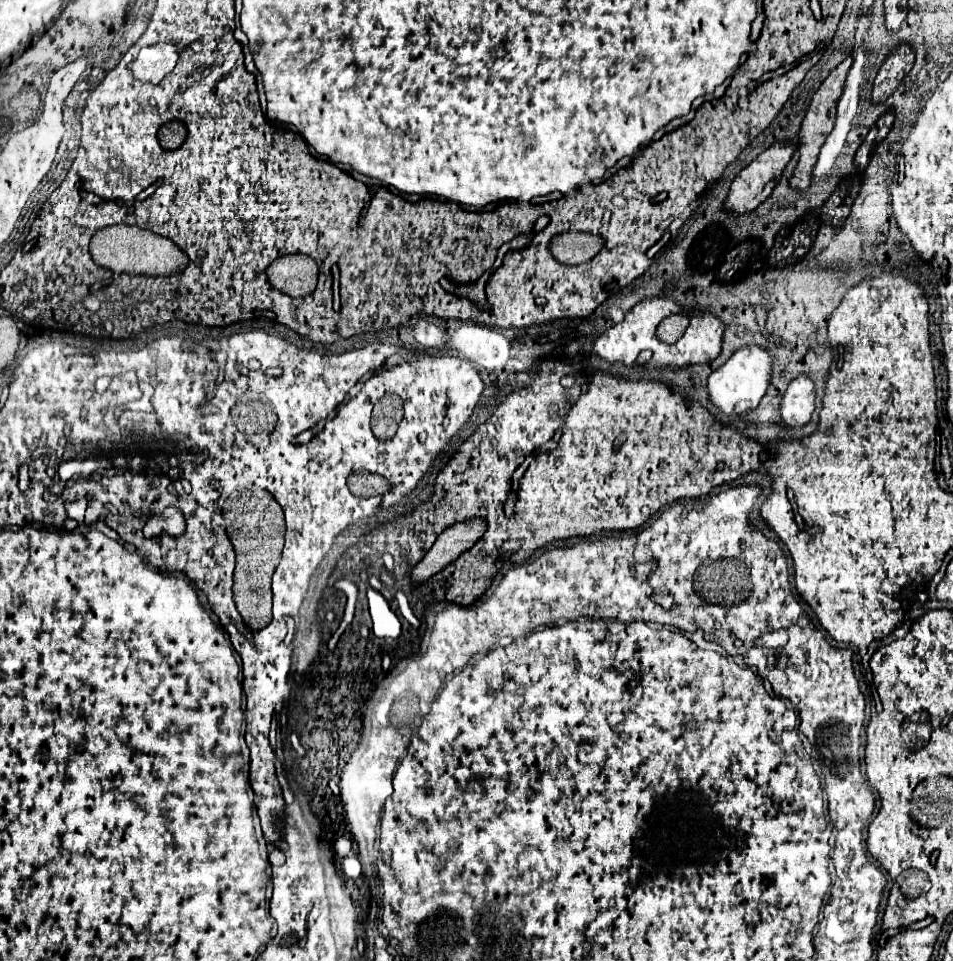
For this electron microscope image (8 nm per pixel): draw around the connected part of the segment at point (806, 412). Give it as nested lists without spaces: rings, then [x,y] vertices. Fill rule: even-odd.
[[[805,376],[795,378],[783,400],[781,400],[781,426],[785,430],[799,430],[805,426],[805,422],[811,420],[813,414],[813,402],[815,402],[815,392],[813,392],[813,382]]]

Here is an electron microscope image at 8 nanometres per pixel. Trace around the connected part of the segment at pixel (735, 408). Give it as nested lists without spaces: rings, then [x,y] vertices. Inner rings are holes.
[[[743,346],[707,378],[709,400],[721,414],[745,418],[753,408],[757,408],[759,400],[767,390],[769,378],[771,378],[771,356],[759,346]]]

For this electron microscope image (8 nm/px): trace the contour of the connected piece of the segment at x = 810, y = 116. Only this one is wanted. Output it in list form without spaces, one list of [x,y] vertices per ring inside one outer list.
[[[847,56],[827,78],[825,82],[821,84],[821,88],[815,92],[813,100],[809,102],[809,108],[807,108],[807,114],[801,122],[801,130],[799,130],[799,162],[797,162],[797,168],[789,180],[791,188],[793,190],[807,190],[811,186],[811,166],[817,162],[817,154],[819,154],[819,148],[823,146],[827,134],[833,130],[833,122],[835,122],[835,104],[843,92],[843,84],[845,84],[845,76],[847,76],[847,70],[851,68],[851,56]]]

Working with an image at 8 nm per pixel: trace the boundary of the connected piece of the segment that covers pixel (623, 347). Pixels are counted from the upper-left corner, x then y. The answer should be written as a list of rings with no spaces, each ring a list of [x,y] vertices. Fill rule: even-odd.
[[[663,298],[643,300],[643,302],[637,304],[633,310],[629,310],[619,324],[611,326],[611,328],[595,342],[595,348],[593,348],[593,350],[595,350],[595,354],[597,354],[599,358],[603,358],[605,362],[611,362],[611,364],[623,362],[623,364],[631,366],[633,360],[637,358],[637,354],[639,354],[641,350],[649,350],[649,348],[655,346],[655,328],[657,328],[657,324],[659,324],[659,320],[663,320],[663,318],[667,318],[669,314],[675,314],[675,312],[679,312],[679,310],[683,310],[683,306],[679,306],[679,304],[671,302],[671,300],[663,300]]]

